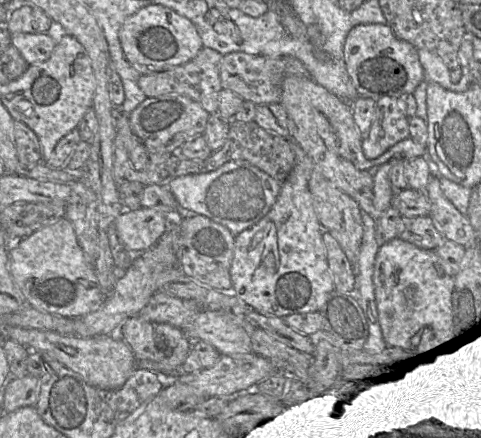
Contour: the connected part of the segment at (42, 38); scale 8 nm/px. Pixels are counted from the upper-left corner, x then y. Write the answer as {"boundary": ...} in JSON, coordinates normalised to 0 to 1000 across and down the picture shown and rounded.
{"boundary":[[[98,75],[23,78],[23,98],[37,112],[60,148],[100,137],[119,103],[119,94]]]}

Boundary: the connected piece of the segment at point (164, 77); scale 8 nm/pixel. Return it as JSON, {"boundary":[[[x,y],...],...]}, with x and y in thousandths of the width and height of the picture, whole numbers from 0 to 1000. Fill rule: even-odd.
{"boundary":[[[422,107],[395,139],[316,169],[293,169],[289,199],[306,221],[328,221],[343,215],[372,215],[410,235],[435,260],[451,258],[455,251],[455,217],[464,205],[457,185],[457,148],[464,126],[453,116]]]}

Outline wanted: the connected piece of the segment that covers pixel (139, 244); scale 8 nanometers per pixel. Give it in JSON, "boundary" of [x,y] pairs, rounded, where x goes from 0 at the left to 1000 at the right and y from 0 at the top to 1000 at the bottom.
{"boundary":[[[318,473],[260,479],[237,514],[252,564],[274,582],[314,566],[347,518],[349,493]]]}

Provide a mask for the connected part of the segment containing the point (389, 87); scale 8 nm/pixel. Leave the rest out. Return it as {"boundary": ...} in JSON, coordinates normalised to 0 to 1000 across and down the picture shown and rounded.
{"boundary":[[[807,55],[734,62],[719,84],[713,126],[723,171],[751,224],[769,224],[780,233],[798,221],[830,224],[840,215],[859,215],[881,185],[869,112],[830,89]]]}

